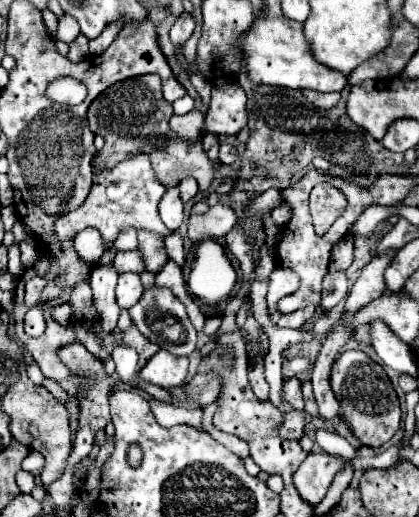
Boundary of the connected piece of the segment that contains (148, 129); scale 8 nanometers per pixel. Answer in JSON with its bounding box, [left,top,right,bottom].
[88,74,214,190]

